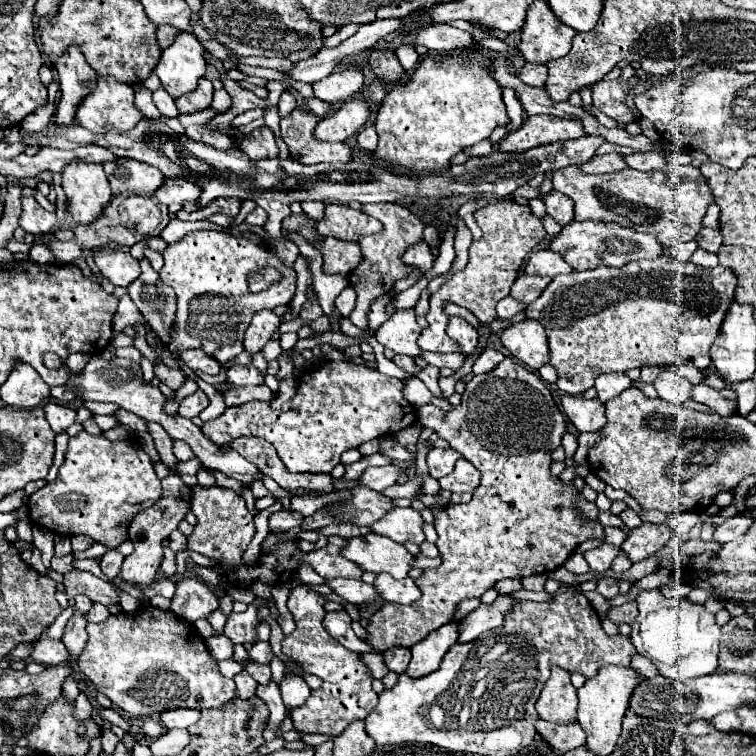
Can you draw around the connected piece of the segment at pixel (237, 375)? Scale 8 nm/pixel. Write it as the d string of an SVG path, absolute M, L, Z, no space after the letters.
M250 363L250 365L234 365L232 369L228 369L228 383L236 385L236 387L244 387L244 385L264 385L264 375Z

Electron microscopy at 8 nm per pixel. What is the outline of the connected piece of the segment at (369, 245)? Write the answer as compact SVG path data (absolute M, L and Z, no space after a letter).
M372 203L372 205L362 205L360 207L366 215L372 215L376 219L382 221L384 229L378 233L378 235L370 235L370 237L364 237L360 241L360 247L362 247L362 253L364 253L364 261L350 273L350 283L354 287L354 291L358 293L358 303L350 315L350 321L360 327L362 331L368 331L366 323L368 323L368 307L370 303L392 291L394 283L406 275L410 275L410 265L402 263L402 253L406 251L408 245L416 243L422 239L422 229L424 225L420 223L420 219L406 207L402 205L396 205L396 203Z

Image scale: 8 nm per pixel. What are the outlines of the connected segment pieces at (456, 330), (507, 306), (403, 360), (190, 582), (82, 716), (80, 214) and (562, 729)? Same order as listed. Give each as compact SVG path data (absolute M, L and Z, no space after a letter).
M450 317L448 335L458 343L460 351L464 355L470 355L478 345L478 331L470 323L460 319L460 317Z
M510 295L504 297L504 299L498 303L498 307L496 307L500 319L510 319L510 317L514 317L516 313L520 313L520 311L524 311L524 309L526 309L526 305L520 303L520 301L516 301L516 299L512 299Z
M394 355L392 357L392 361L400 367L400 369L404 369L404 371L408 371L408 373L412 373L412 375L416 375L420 369L416 367L416 363L414 363L414 359L410 359L410 357L404 357L404 355Z
M184 577L176 583L176 593L172 597L170 609L190 623L206 619L218 607L216 593L198 577Z
M80 691L75 701L74 717L80 720L85 720L92 717L93 709L87 700L87 696L84 691Z
M84 161L70 163L62 173L62 187L68 201L68 213L78 225L92 225L112 201L112 191L102 165Z
M540 719L536 723L536 729L540 737L552 747L552 751L556 751L556 755L564 755L586 743L586 735L582 727L578 725L578 721L568 725L556 725L556 723L548 723Z

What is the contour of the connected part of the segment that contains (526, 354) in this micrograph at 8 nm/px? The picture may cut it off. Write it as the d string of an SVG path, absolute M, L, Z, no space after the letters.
M526 319L502 333L502 345L528 369L538 371L548 363L548 337L538 321Z

